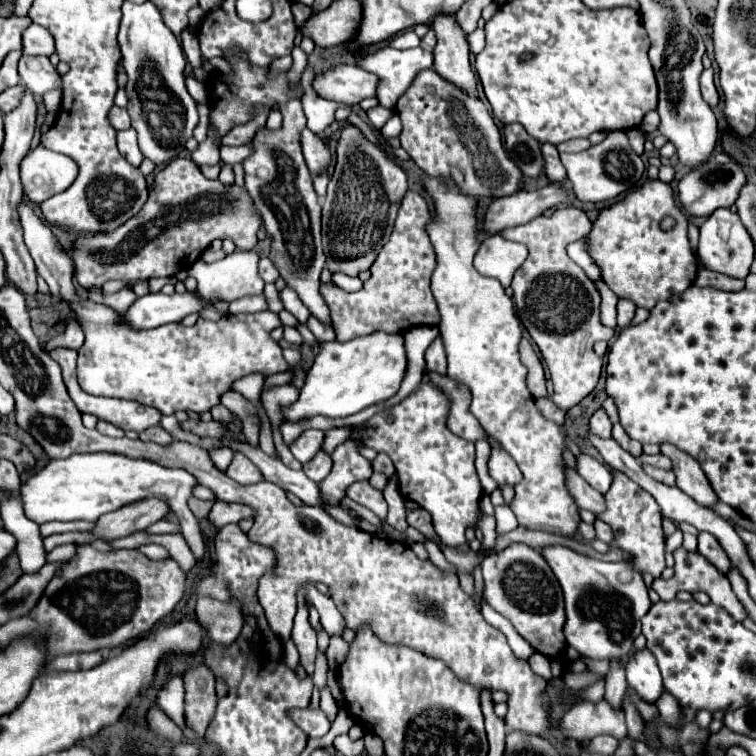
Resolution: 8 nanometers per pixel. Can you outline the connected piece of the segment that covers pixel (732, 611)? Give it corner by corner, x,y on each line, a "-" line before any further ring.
678,548
674,552
674,560
676,560
676,564
674,564
674,578
652,582
652,590
656,590
662,600
674,600
676,592
680,592
680,590
688,590
692,594
694,592
706,592
710,596
710,600
716,606
722,606
734,620
742,622
746,618
746,610
740,604
740,600
736,598
736,594
732,592
728,578
724,574
720,574
714,566
710,566
710,562
706,562
706,558
702,554
698,554
698,552
686,552
684,548

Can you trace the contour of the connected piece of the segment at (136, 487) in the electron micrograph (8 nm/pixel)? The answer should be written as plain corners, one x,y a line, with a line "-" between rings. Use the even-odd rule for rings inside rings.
98,452
98,454
72,454
64,460
50,460
40,472
30,476
20,484
20,498
24,504
24,514
36,524
60,520
92,520
96,522
102,514
114,512
130,502
142,498
162,498
170,504
170,510
178,516
182,532
192,532
196,528
196,518
188,510
188,498
196,480
186,470
164,468
156,462
134,460
122,454

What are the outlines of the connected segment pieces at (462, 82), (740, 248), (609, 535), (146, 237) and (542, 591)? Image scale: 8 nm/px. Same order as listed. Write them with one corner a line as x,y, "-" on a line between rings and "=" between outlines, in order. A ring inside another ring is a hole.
438,16
432,22
432,28
438,36
434,70
460,90
466,90
466,94
476,94
476,76
470,64
468,42
456,20
452,16
=
718,208
716,212
712,212
712,216
708,216
708,220
700,226
698,256
706,270
736,278
746,278
750,274
750,264
754,260
754,242
748,230
742,226
738,214
734,214
730,208
=
600,518
596,520
594,528
596,528
596,534
598,534
598,540
602,540
602,542
608,542
608,544
614,540
614,532
612,532
612,530
610,530
610,526
608,526
606,522
602,522
=
174,158
158,170
148,202
132,220
110,234
96,234
76,242
74,276
84,290
102,288
106,280
134,282
174,276
178,270
186,270
186,256
190,268
214,240
230,238
238,250
252,250
260,226
262,220
246,188
208,180
192,160
=
512,544
496,554
488,554
482,560
484,574
484,598
488,604
508,618
518,634
540,654
548,658
558,658
564,648
564,598
562,588
556,590
556,578
548,562
540,552
526,544

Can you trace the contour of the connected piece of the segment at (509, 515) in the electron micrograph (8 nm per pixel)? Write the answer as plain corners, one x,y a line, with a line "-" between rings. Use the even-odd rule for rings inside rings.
502,504
496,508
496,534
506,534
510,530
514,530
518,526
518,520
514,516
514,512

